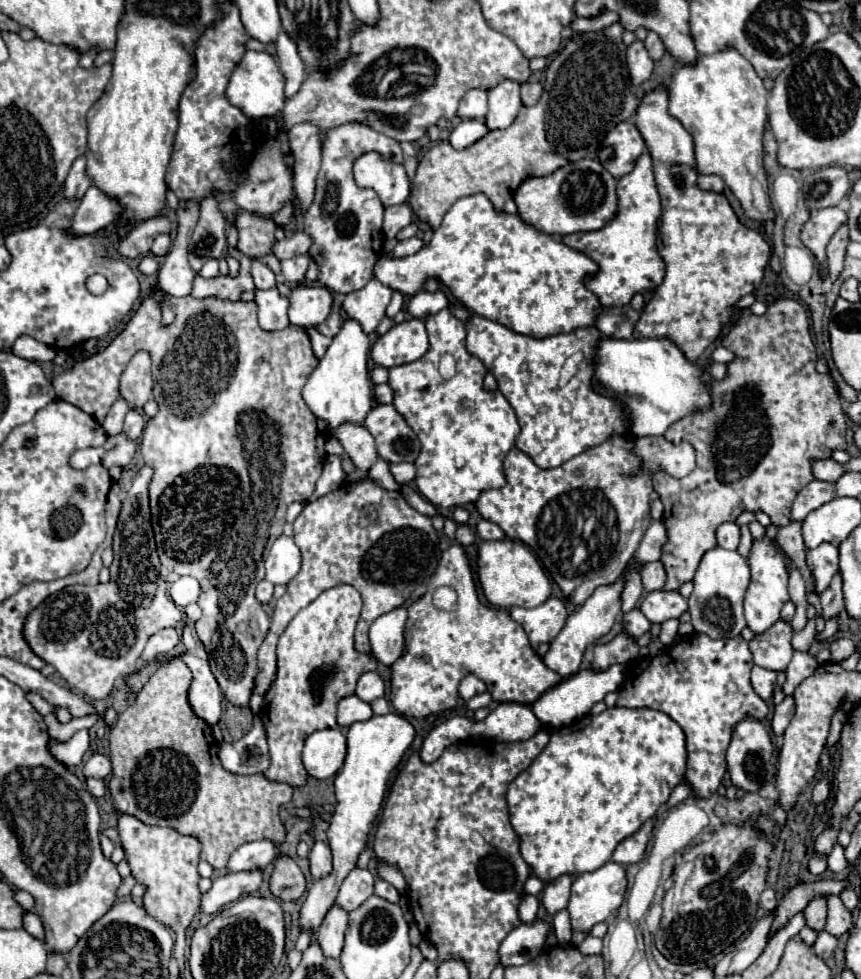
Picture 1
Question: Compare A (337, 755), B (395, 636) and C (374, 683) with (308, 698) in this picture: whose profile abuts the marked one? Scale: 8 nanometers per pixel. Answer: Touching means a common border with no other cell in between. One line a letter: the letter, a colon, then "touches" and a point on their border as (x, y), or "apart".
A: touches (305, 741)
B: touches (375, 657)
C: touches (359, 678)

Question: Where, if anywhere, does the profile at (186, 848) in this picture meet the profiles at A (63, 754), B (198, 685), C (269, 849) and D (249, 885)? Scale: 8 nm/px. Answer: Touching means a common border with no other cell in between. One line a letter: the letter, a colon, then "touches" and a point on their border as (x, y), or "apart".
A: apart
B: apart
C: apart
D: touches (200, 903)

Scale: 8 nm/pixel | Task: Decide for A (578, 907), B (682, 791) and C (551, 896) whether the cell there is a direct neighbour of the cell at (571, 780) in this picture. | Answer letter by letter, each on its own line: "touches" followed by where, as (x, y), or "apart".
A: touches (593, 870)
B: touches (671, 791)
C: touches (559, 876)

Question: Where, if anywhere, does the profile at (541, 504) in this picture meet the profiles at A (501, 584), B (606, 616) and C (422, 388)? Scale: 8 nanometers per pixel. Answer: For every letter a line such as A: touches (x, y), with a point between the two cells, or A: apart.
A: touches (532, 553)
B: touches (595, 589)
C: touches (504, 473)

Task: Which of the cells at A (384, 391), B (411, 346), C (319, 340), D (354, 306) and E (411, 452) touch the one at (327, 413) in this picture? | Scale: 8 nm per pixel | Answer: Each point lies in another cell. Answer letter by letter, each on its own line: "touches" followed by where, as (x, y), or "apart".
A: touches (372, 394)
B: touches (370, 349)
C: touches (327, 347)
D: touches (359, 325)
E: touches (367, 413)

